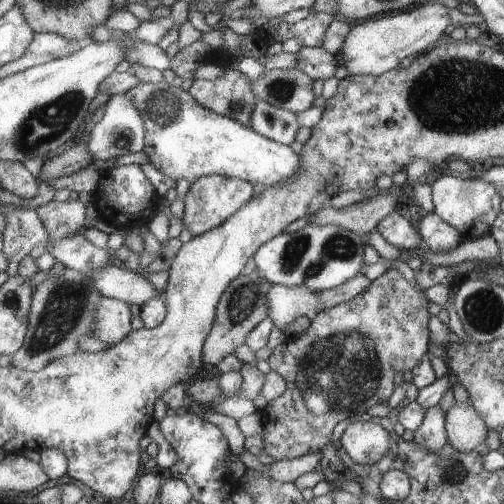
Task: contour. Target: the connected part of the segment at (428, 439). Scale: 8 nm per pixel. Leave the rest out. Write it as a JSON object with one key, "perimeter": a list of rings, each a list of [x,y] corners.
{"perimeter":[[[441,406],[427,409],[425,420],[421,424],[421,428],[414,432],[415,444],[423,446],[431,452],[439,452],[441,448],[445,448],[449,444],[446,431],[446,414]]]}

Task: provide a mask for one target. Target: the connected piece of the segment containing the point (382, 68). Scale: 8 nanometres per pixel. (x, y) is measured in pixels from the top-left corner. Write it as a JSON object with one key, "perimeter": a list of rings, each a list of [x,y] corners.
{"perimeter":[[[425,3],[419,8],[403,13],[390,13],[354,23],[342,50],[337,54],[337,66],[341,65],[351,76],[382,75],[401,66],[407,56],[419,57],[429,52],[439,36],[448,33],[454,23],[449,18],[449,8]]]}

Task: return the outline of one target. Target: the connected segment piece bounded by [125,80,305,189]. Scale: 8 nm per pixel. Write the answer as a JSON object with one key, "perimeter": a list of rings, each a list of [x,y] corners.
{"perimeter":[[[162,80],[159,83],[143,83],[125,92],[131,96],[145,120],[145,154],[148,162],[163,176],[175,181],[185,179],[192,185],[198,178],[207,175],[237,176],[241,180],[249,180],[251,184],[262,184],[265,189],[285,186],[293,178],[302,180],[305,164],[299,153],[291,146],[269,140],[255,132],[254,128],[244,126],[229,117],[221,116],[213,110],[201,106],[189,91],[182,90]]]}

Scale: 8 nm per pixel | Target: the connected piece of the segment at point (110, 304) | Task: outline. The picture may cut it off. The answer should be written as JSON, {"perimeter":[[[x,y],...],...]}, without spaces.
{"perimeter":[[[102,295],[95,316],[99,326],[95,328],[93,337],[109,347],[121,342],[131,332],[133,312],[129,303]]]}

